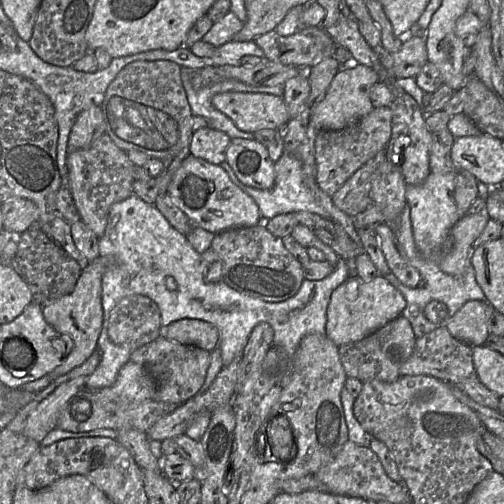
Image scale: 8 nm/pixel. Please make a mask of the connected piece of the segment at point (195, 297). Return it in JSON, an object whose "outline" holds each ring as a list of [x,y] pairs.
{"outline":[[[134,194],[111,206],[107,227],[103,236],[99,238],[99,252],[100,256],[104,258],[106,266],[101,284],[104,319],[96,349],[101,354],[101,360],[93,374],[87,378],[87,389],[99,390],[112,386],[120,369],[130,361],[131,352],[160,336],[161,329],[144,335],[135,342],[126,344],[114,344],[109,339],[107,329],[112,309],[124,297],[136,294],[149,297],[158,305],[163,327],[184,318],[203,320],[216,326],[220,334],[218,347],[221,351],[223,366],[227,366],[236,358],[242,357],[249,336],[256,325],[263,322],[268,323],[274,330],[273,344],[281,347],[289,358],[288,371],[281,381],[282,388],[288,385],[292,377],[292,361],[301,340],[309,334],[325,334],[327,309],[333,291],[349,278],[357,278],[357,276],[351,277],[351,269],[346,260],[341,259],[333,273],[325,279],[319,281],[305,279],[295,296],[283,302],[265,302],[234,290],[224,281],[210,283],[205,280],[201,254],[211,248],[215,236],[216,234],[199,226],[194,226],[187,236],[181,234],[168,222],[154,204],[148,204]]]}

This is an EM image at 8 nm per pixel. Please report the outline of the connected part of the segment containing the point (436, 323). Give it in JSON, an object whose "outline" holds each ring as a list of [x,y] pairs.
{"outline":[[[407,204],[401,212],[395,226],[390,226],[395,236],[404,248],[405,253],[411,264],[416,267],[421,274],[421,282],[418,287],[410,288],[400,282],[400,280],[390,272],[383,276],[395,288],[397,288],[406,300],[406,307],[401,316],[409,320],[412,325],[416,339],[440,327],[446,327],[455,313],[470,300],[487,301],[486,296],[478,284],[475,271],[472,265],[468,266],[466,271],[460,276],[452,276],[443,272],[439,268],[441,258],[446,255],[453,246],[452,234],[449,234],[441,246],[441,250],[433,257],[424,257],[416,248],[412,224],[410,219],[410,206]]]}

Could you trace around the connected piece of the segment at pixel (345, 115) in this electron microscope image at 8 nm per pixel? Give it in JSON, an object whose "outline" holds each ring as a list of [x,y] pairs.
{"outline":[[[358,64],[350,69],[338,71],[325,97],[314,111],[312,123],[316,131],[341,130],[368,115],[374,109],[370,101],[370,91],[372,86],[378,81],[379,77],[377,73],[362,64]]]}

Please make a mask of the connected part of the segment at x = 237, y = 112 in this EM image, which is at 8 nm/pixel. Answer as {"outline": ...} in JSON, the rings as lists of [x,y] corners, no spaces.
{"outline":[[[219,93],[212,98],[212,104],[243,132],[277,130],[285,127],[290,120],[284,99],[272,94]]]}

